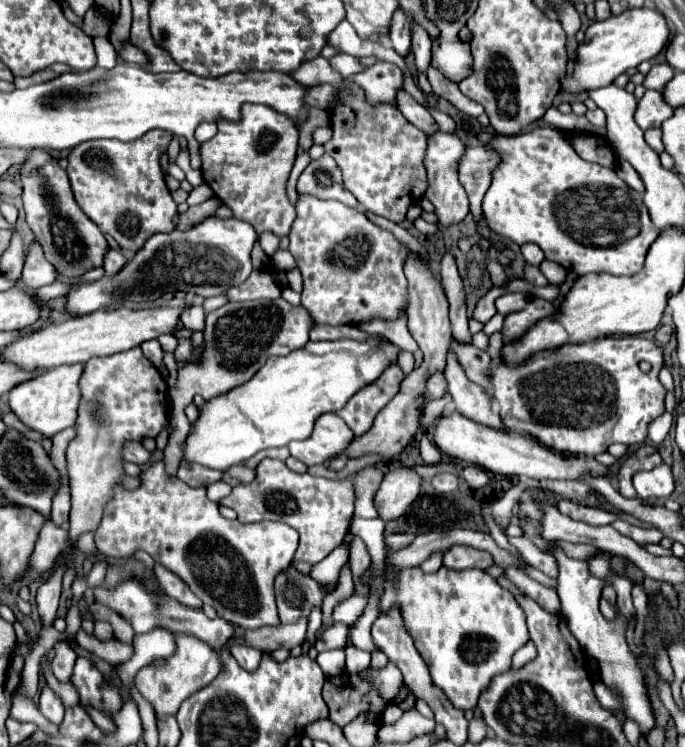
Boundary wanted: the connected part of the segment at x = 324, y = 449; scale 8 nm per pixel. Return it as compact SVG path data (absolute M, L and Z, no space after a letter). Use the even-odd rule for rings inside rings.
M325 412L323 416L319 416L319 420L315 420L311 436L301 444L289 444L289 450L291 456L307 466L313 466L339 456L351 440L351 428L335 412Z

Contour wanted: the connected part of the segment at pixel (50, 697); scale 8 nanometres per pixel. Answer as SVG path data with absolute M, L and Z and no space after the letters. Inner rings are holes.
M45 688L45 690L41 692L39 710L41 710L41 714L43 714L49 722L53 722L53 724L61 724L61 722L63 722L63 712L65 712L65 708L63 708L61 700L55 696L55 692L53 692L51 688Z

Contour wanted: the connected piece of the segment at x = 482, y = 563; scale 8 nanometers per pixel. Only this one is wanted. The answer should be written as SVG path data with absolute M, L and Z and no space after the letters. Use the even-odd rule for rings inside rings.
M451 546L443 554L443 564L453 570L463 570L463 568L491 568L495 564L493 556L485 550L477 550L471 546Z

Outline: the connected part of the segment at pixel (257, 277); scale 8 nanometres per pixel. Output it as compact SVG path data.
M269 268L267 270L253 270L251 276L245 280L245 284L227 290L229 302L259 300L259 298L277 300L279 296L281 296L281 288Z

